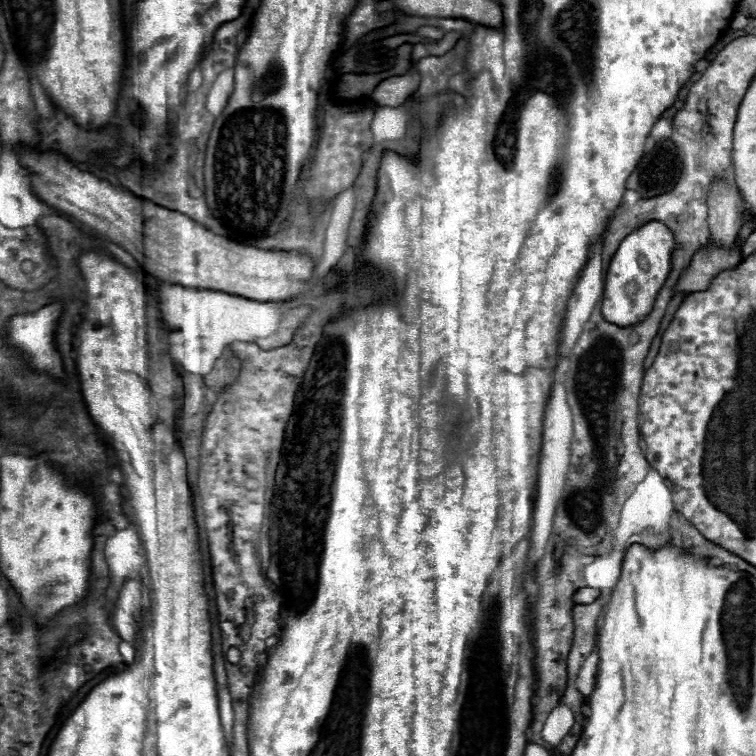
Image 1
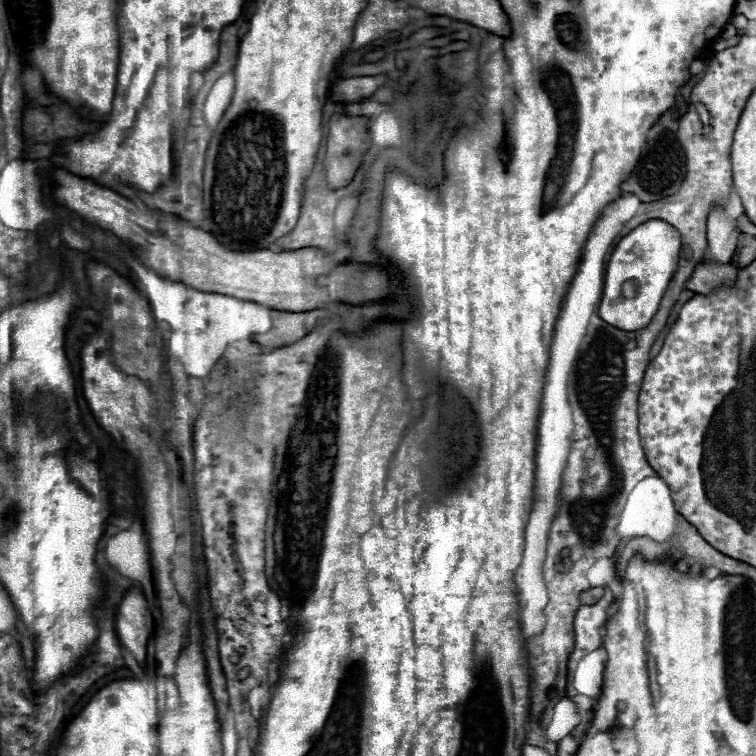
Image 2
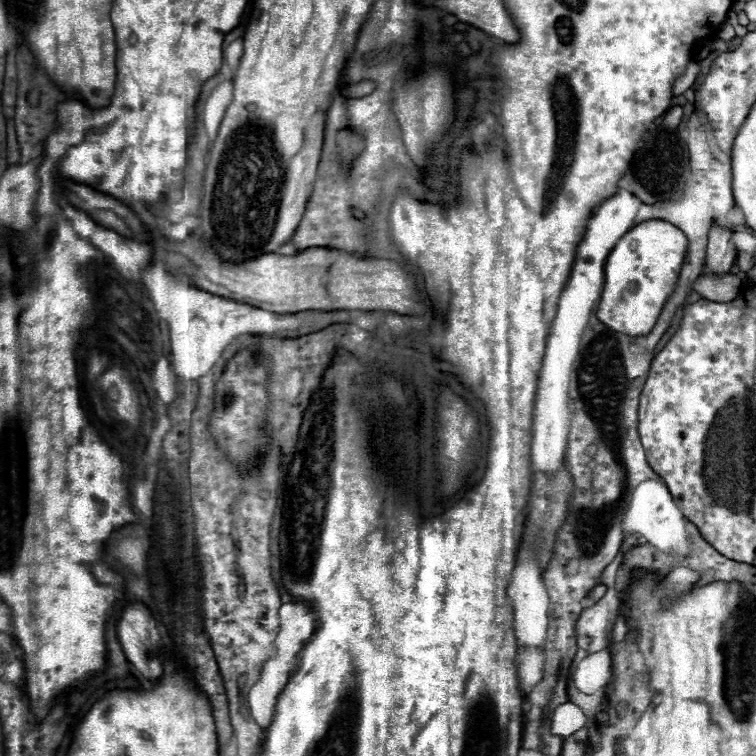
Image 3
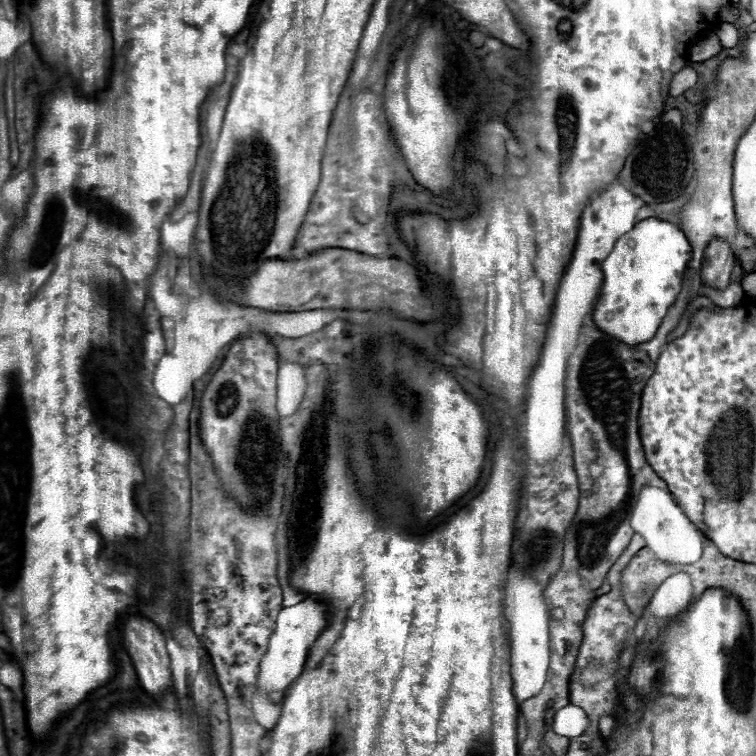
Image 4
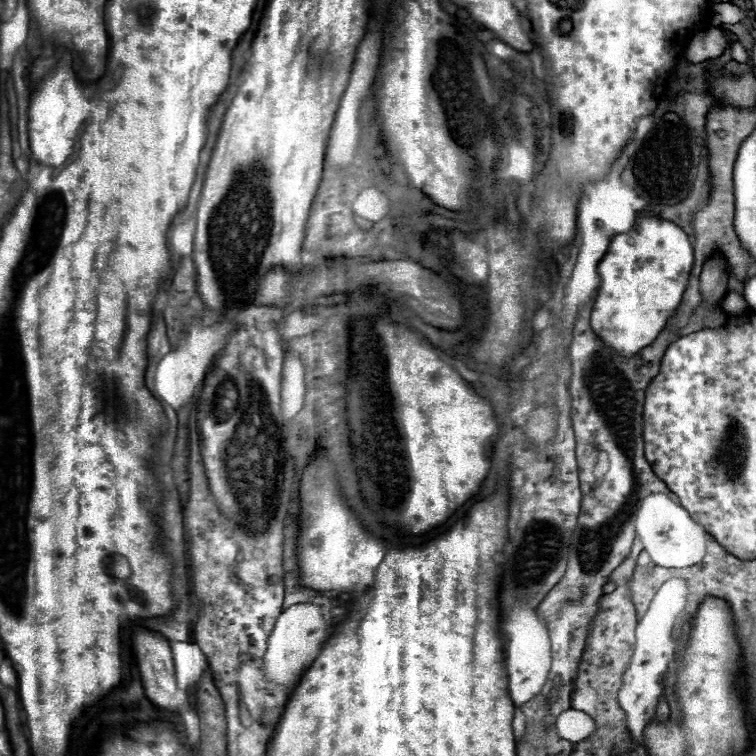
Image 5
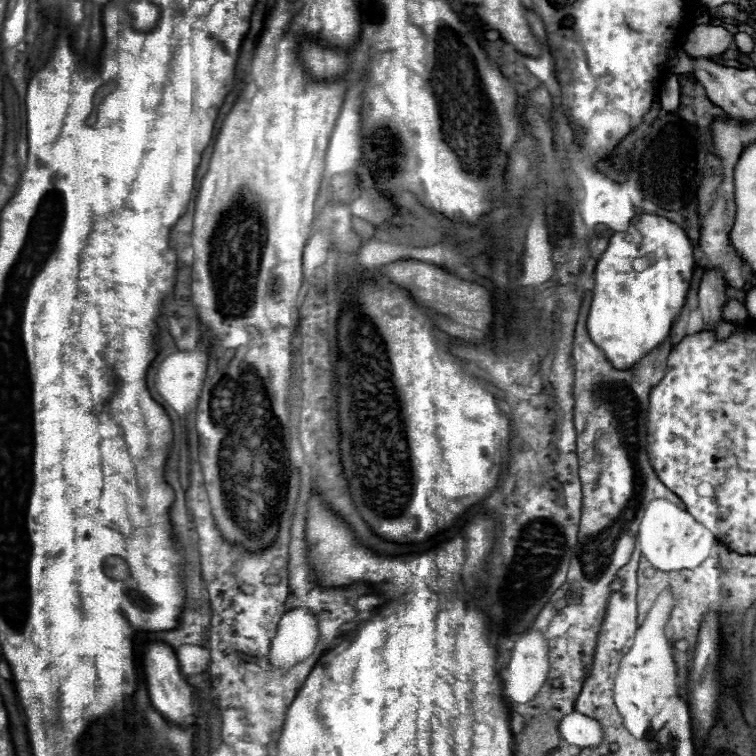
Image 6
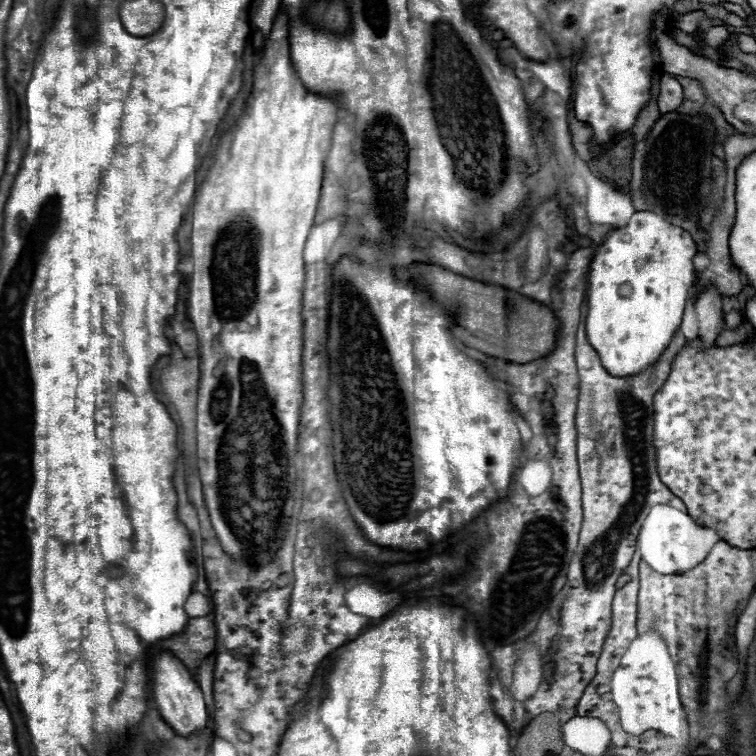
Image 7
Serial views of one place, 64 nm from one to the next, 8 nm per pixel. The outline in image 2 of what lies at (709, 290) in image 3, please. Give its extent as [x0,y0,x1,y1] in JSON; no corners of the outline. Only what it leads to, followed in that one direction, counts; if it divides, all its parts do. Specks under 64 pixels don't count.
[684,260,738,294]

